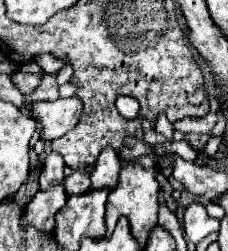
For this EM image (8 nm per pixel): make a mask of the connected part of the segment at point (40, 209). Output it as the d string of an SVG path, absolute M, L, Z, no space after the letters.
M54 185L50 191L38 191L34 199L24 207L24 215L20 219L22 227L36 227L42 233L52 233L54 229L54 215L64 207L68 195L62 185Z

